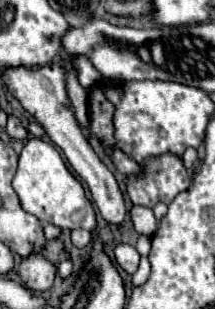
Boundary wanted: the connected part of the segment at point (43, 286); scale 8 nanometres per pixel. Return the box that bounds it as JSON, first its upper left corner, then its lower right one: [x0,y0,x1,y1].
[19,253,55,291]

